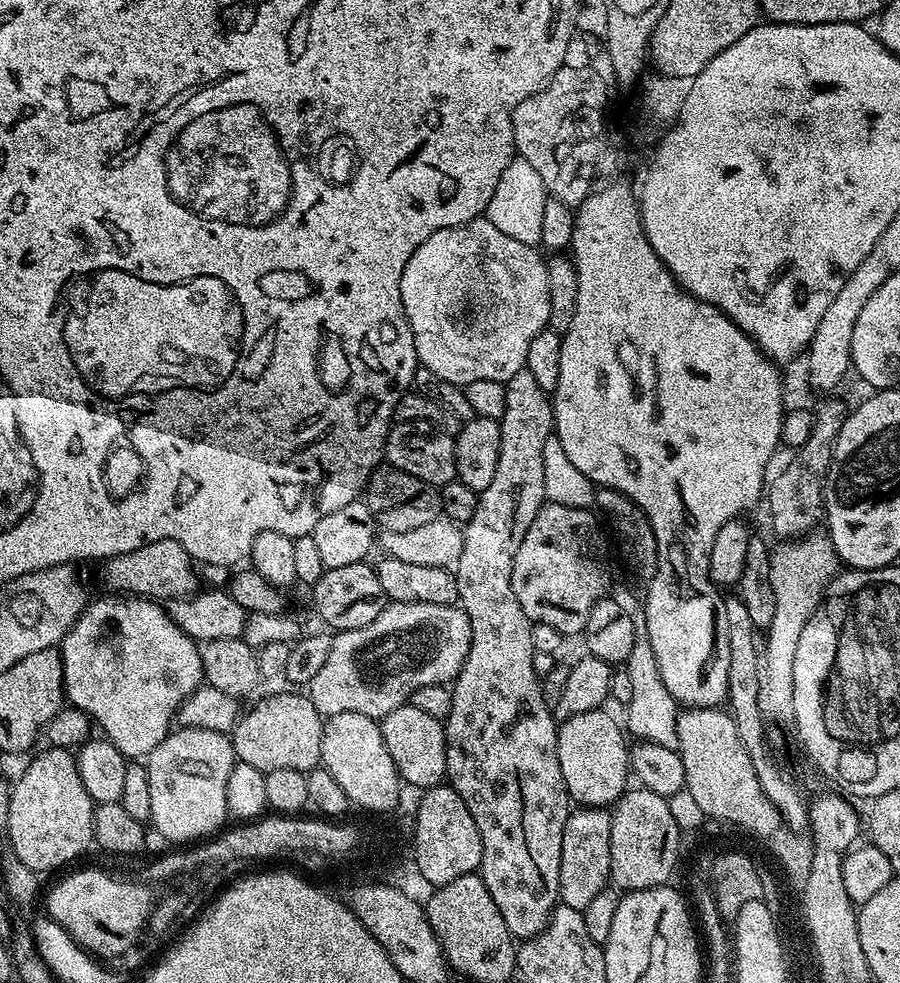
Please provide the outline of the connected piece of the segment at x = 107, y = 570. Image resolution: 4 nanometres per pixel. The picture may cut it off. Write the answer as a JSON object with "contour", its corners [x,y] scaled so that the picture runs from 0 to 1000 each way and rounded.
{"contour":[[[177,549],[153,555],[140,564],[122,566],[114,571],[116,594],[121,603],[158,606],[174,612],[214,605],[220,598],[220,582],[209,561],[192,549]]]}

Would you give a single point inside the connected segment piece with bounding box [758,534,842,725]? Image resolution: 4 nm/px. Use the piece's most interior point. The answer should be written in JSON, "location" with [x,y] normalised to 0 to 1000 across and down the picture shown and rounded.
{"location":[890,579]}

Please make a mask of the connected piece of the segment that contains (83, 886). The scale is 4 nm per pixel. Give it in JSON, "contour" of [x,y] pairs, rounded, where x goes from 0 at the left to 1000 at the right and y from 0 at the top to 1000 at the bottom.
{"contour":[[[93,883],[69,892],[54,905],[51,930],[76,947],[78,954],[99,972],[122,979],[146,966],[156,947],[166,939],[170,923],[169,907],[162,900],[119,891],[107,883]]]}

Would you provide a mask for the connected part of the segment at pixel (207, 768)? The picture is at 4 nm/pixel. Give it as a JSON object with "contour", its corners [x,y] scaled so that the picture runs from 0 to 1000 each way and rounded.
{"contour":[[[202,740],[188,744],[187,750],[162,771],[167,791],[168,841],[173,841],[184,854],[192,855],[196,861],[208,860],[204,859],[208,855],[222,855],[226,850],[234,851],[243,847],[250,841],[249,834],[254,833],[251,824],[251,795],[256,792],[256,783],[263,776],[257,748]]]}

